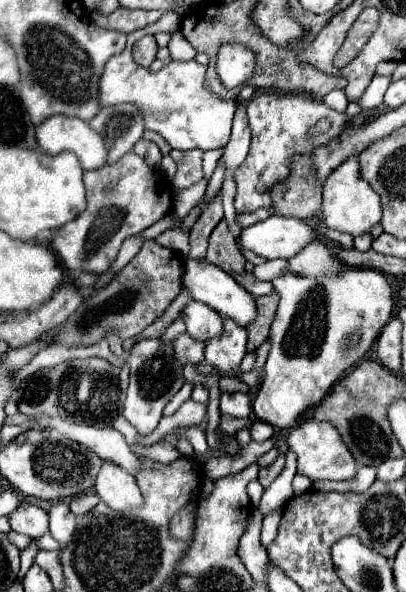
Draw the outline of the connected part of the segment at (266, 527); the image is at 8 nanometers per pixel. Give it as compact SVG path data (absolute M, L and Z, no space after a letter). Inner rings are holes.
M275 510L271 514L267 514L263 518L263 532L261 532L261 544L267 548L275 536L277 536L277 528L279 528L279 520L281 520L281 510Z

